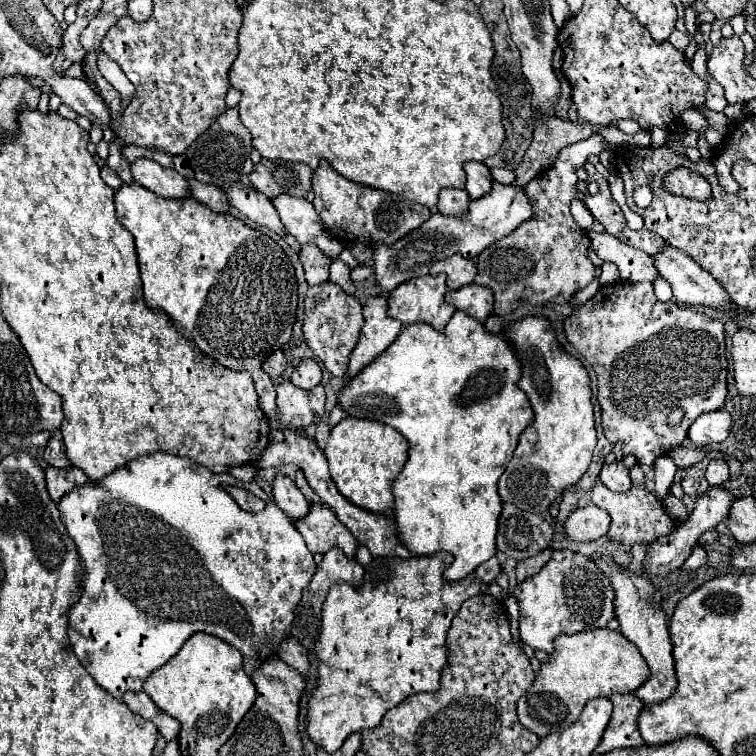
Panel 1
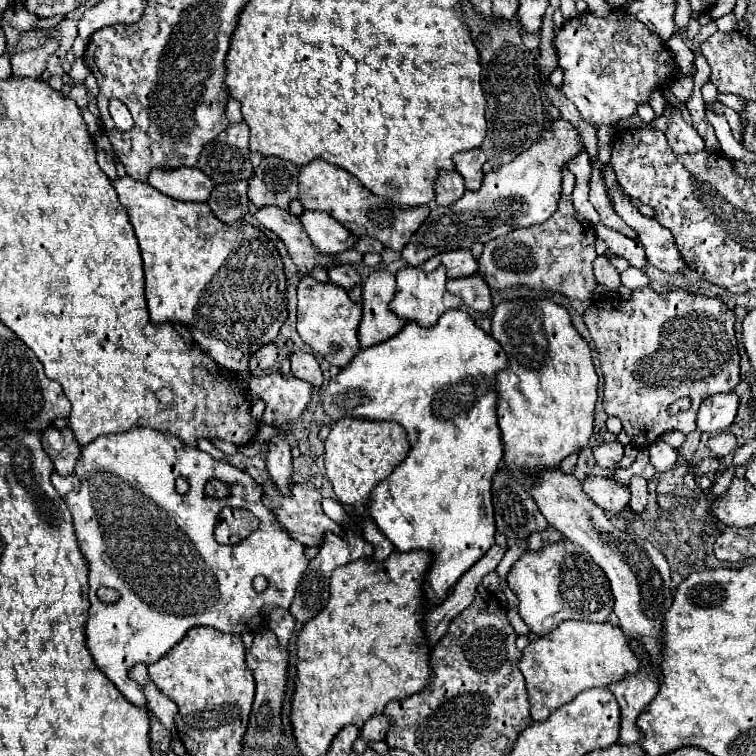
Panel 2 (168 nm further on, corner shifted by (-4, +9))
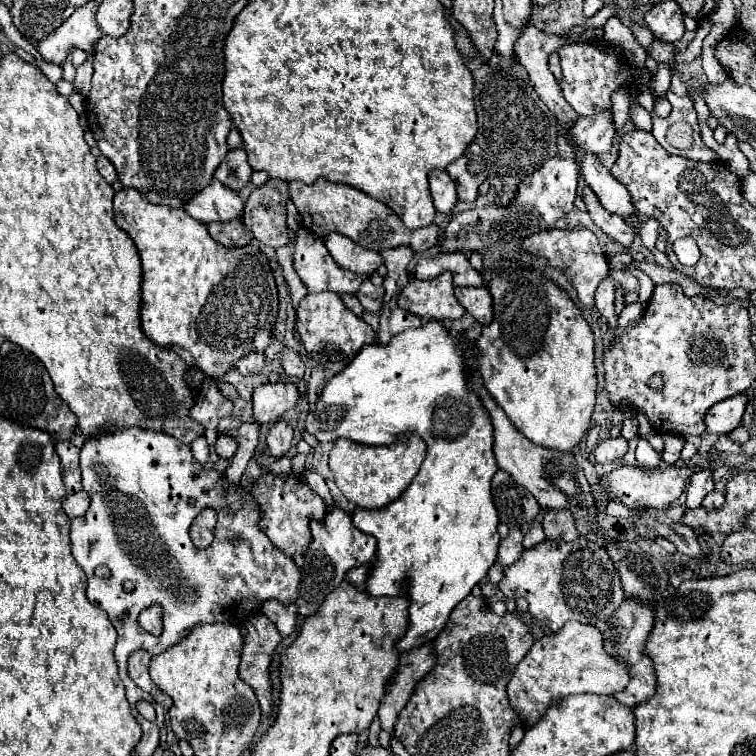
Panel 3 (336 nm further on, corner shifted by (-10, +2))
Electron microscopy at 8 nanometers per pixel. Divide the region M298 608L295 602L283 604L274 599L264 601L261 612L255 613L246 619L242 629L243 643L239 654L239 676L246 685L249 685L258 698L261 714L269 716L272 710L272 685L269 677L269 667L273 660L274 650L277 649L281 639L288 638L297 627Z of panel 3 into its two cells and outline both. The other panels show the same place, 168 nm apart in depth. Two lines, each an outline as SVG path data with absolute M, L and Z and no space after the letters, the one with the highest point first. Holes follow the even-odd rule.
M274 599L264 601L261 605L261 613L266 615L282 638L288 638L297 627L298 608L295 602L283 604Z
M261 612L247 618L246 622L243 623L242 629L244 630L244 634L241 653L239 654L239 676L246 685L249 685L254 690L256 698L259 701L261 714L269 716L273 708L273 689L268 670L273 660L274 650L277 649L278 644L281 643L281 639L283 638L274 626L274 623Z

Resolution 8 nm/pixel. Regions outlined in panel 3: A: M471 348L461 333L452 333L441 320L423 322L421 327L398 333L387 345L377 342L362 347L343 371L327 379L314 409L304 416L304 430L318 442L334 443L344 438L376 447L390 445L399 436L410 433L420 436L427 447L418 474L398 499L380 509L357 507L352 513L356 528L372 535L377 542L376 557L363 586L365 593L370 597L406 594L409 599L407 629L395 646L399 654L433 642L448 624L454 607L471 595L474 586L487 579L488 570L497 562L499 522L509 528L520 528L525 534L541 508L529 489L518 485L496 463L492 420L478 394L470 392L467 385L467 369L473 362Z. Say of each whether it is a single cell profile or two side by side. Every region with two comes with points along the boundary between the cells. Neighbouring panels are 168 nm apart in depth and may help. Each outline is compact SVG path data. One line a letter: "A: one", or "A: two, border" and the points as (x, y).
A: two, border (499, 468), (493, 474), (490, 481), (492, 502), (499, 521)

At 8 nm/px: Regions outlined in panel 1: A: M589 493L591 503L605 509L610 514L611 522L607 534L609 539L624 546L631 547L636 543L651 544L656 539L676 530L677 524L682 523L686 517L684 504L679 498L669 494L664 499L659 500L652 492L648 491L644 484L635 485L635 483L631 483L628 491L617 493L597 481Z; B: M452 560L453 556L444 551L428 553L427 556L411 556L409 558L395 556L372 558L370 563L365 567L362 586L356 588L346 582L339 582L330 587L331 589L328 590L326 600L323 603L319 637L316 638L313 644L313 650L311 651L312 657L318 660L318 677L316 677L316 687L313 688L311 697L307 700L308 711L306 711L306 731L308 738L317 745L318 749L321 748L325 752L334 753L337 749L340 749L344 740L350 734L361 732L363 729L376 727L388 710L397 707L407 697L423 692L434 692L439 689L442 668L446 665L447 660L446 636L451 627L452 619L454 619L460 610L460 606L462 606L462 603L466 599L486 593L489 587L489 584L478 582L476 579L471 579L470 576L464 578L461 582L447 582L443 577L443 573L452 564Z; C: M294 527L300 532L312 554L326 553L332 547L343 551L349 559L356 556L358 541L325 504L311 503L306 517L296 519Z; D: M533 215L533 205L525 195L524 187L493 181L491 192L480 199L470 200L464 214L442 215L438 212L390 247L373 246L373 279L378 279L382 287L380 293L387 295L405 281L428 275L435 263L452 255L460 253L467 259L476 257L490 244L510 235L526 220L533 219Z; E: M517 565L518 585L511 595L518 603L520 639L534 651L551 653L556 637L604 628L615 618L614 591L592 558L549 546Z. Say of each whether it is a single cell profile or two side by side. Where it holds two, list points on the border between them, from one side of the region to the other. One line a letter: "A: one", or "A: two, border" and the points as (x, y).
A: two, border (661, 500), (665, 513), (676, 524)
B: one
C: one
D: one
E: two, border (553, 550), (540, 570), (518, 582)

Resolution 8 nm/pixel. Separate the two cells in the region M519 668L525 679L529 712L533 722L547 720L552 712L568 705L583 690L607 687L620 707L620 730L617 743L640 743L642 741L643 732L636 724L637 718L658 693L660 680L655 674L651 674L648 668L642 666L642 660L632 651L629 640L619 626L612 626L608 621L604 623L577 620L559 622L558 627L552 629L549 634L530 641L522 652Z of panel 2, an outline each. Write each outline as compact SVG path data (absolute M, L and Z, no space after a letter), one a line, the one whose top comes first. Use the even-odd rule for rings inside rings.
M567 620L536 640L530 641L519 663L524 676L533 722L543 722L560 707L572 702L580 692L589 688L608 687L621 682L642 668L642 660L630 647L619 626L610 622L593 623Z
M642 667L636 674L631 674L621 682L614 682L607 687L616 698L620 707L620 730L617 743L640 743L643 739L637 722L638 715L647 708L658 693L660 680Z

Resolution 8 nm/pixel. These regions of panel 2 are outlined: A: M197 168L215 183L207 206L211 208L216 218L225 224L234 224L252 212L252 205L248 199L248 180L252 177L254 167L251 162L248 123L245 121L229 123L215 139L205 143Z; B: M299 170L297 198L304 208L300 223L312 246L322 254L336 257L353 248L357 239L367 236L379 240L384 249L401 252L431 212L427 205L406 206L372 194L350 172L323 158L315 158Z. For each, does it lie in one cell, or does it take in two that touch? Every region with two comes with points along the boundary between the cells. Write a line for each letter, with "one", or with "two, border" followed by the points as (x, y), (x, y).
A: two, border (247, 181), (245, 179), (236, 179), (231, 182), (215, 183)
B: two, border (304, 209), (318, 209), (329, 213), (357, 238)

